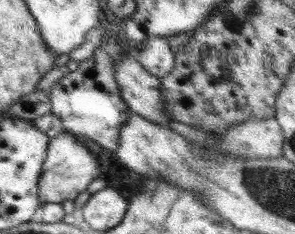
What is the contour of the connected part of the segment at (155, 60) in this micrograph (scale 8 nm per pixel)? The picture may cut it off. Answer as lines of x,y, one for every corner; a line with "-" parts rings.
147,38
136,56
146,72
161,78
174,68
175,54
166,38

